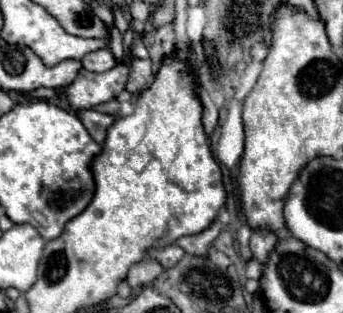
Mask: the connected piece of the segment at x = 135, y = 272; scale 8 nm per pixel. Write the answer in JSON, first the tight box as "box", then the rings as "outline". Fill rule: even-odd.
{"box":[127,259,163,289],"outline":[[[145,259],[145,261],[141,261],[141,263],[137,263],[137,265],[133,265],[129,269],[127,283],[129,283],[131,289],[141,289],[141,287],[153,283],[161,275],[161,271],[163,269],[161,269],[161,265],[157,261]]]}

